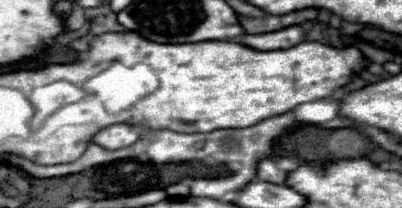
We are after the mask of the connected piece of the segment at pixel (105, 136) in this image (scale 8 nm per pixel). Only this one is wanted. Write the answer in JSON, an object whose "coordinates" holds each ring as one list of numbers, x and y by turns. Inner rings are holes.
{"coordinates":[[113,124,109,128,103,128,93,136,95,144,101,144,103,148,109,150,119,150,125,146,131,146,139,138,139,128,131,124]]}

